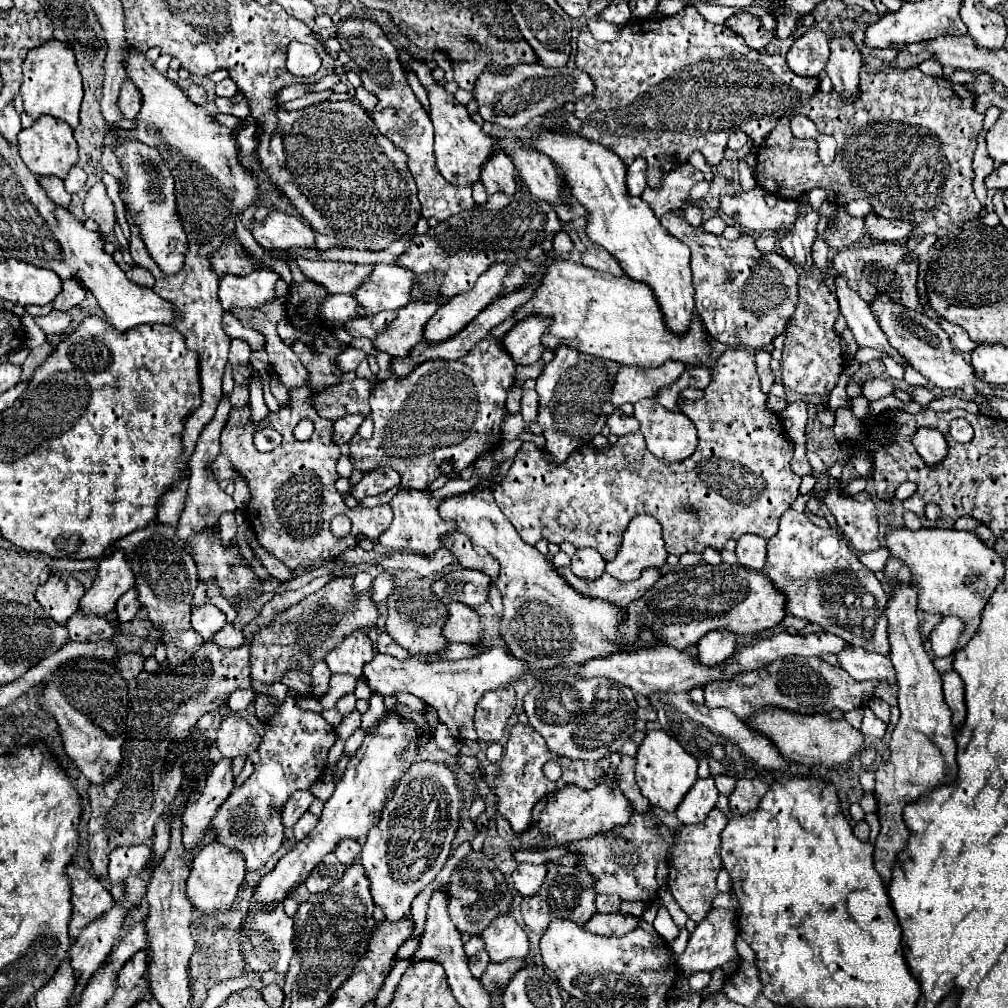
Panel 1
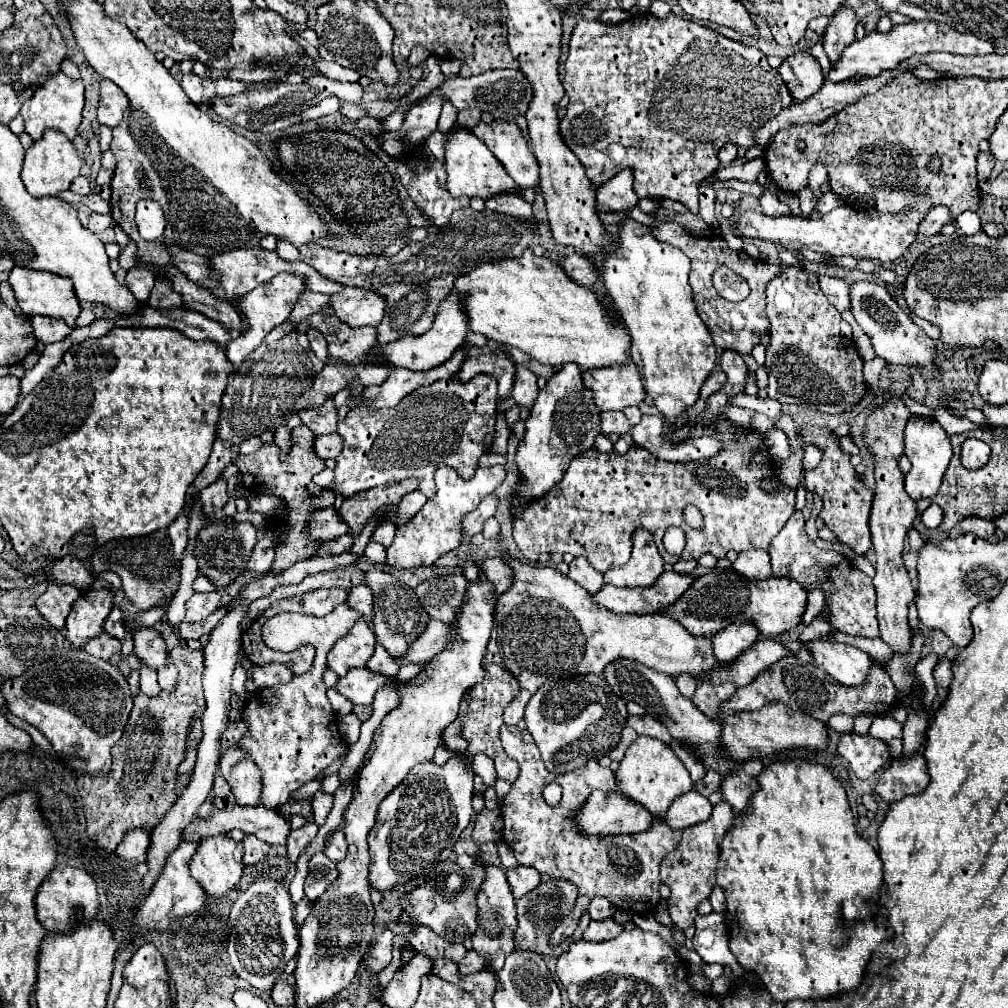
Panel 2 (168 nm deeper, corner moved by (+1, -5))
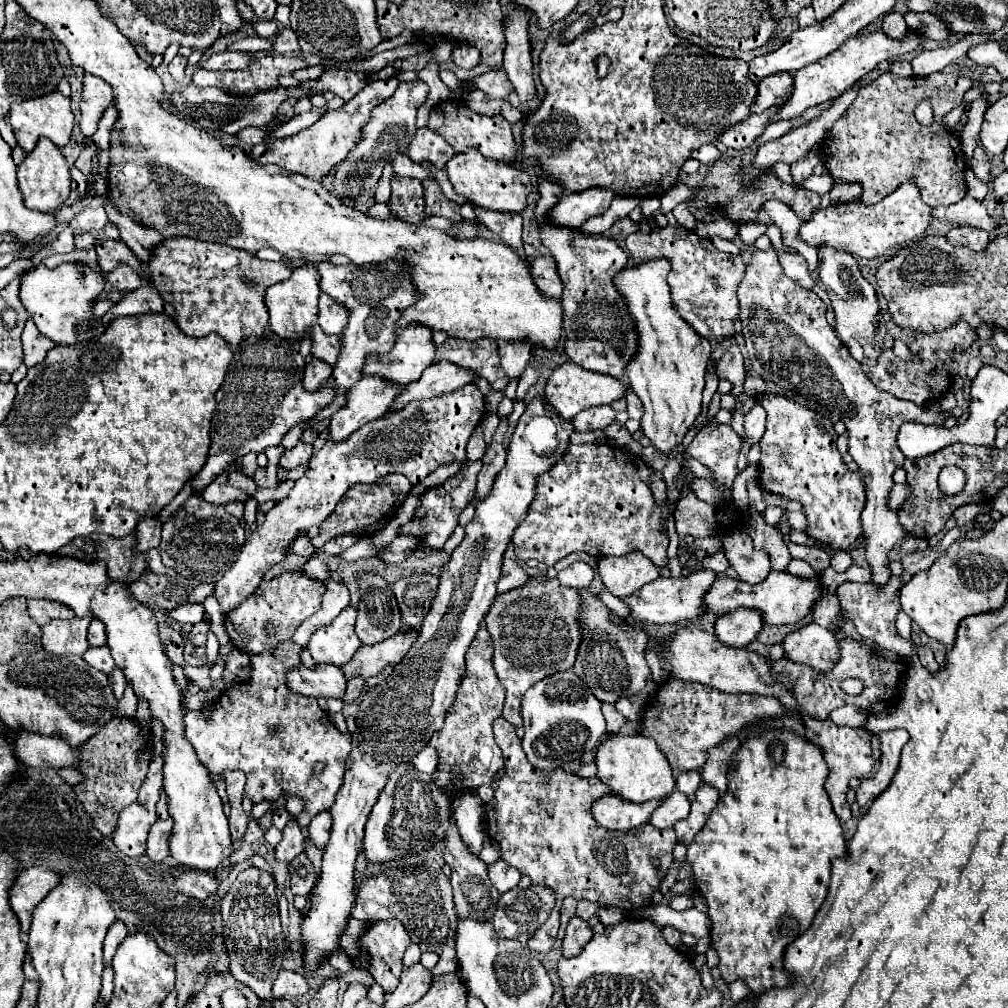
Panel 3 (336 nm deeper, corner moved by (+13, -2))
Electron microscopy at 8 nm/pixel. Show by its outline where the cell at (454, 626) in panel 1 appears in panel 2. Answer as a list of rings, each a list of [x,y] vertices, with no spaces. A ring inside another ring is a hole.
[[[431,619],[427,623],[427,629],[421,633],[421,637],[409,647],[409,651],[403,659],[397,659],[397,663],[407,665],[407,663],[431,661],[435,655],[439,655],[439,651],[451,647],[453,639],[451,639],[449,629],[451,629],[451,623]]]

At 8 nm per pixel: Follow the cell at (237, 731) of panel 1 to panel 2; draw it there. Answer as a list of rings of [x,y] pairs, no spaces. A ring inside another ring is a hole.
[[[231,745],[221,755],[219,773],[231,785],[231,793],[235,795],[237,805],[259,805],[261,771],[255,767],[247,751],[239,751],[239,745]]]

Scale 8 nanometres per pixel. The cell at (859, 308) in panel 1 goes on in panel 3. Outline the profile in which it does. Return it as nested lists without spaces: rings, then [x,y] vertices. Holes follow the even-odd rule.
[[[779,250],[779,264],[781,264],[781,268],[783,268],[783,272],[791,278],[791,280],[795,280],[797,284],[801,284],[803,288],[807,288],[807,290],[811,290],[813,288],[813,278],[811,278],[811,274],[809,274],[809,270],[807,270],[807,262],[805,262],[805,258],[801,256],[801,254],[797,254],[797,252],[787,252],[787,250]]]

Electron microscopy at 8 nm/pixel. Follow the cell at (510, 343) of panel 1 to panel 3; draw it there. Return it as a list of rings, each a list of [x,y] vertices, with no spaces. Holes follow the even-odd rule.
[[[431,364],[431,368],[425,368],[419,382],[409,384],[391,404],[389,412],[395,412],[395,408],[403,408],[403,404],[409,404],[411,400],[427,400],[435,396],[443,396],[445,392],[453,392],[469,382],[473,382],[475,376],[469,370],[457,368],[455,364]]]

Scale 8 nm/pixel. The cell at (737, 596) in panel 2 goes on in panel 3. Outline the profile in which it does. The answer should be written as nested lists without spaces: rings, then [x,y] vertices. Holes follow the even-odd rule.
[[[773,570],[767,576],[767,580],[763,580],[761,584],[747,584],[741,580],[717,578],[705,596],[705,606],[707,606],[707,612],[715,612],[719,616],[725,612],[731,612],[739,606],[757,608],[763,612],[763,620],[767,624],[779,626],[779,624],[795,624],[801,618],[805,618],[811,612],[811,608],[819,602],[819,598],[821,598],[821,582],[817,578],[801,578],[801,576],[793,576],[789,572]]]

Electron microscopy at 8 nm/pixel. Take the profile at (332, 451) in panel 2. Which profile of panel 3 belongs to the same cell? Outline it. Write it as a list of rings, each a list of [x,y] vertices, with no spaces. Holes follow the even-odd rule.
[[[299,442],[295,448],[281,454],[277,466],[283,468],[283,470],[293,470],[293,468],[305,466],[309,462],[309,458],[311,458],[311,444]]]

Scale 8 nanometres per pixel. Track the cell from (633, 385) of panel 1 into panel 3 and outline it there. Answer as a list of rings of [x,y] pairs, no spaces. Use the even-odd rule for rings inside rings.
[[[565,362],[563,366],[555,368],[551,372],[551,376],[547,378],[547,384],[545,384],[545,400],[547,400],[547,404],[551,404],[557,410],[557,414],[563,416],[565,420],[571,420],[577,412],[581,412],[585,408],[611,404],[613,400],[619,400],[625,394],[627,394],[627,388],[619,380],[615,380],[611,376],[587,372],[587,370],[579,368],[573,362]]]

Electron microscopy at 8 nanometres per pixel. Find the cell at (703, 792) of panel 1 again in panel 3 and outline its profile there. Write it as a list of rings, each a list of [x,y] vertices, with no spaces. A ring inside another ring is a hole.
[[[673,792],[671,796],[667,796],[663,800],[663,804],[653,812],[651,816],[651,824],[659,830],[665,828],[673,828],[673,824],[681,818],[687,818],[691,808],[691,802],[687,800],[687,796],[683,796],[681,792]]]

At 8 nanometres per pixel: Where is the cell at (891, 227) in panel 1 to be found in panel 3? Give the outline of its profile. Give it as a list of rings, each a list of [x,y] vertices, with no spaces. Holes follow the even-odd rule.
[[[969,194],[961,202],[957,202],[953,206],[939,206],[939,208],[935,208],[933,216],[937,220],[947,220],[947,222],[953,222],[957,226],[973,226],[973,228],[981,228],[985,232],[997,230],[997,224],[989,216],[985,204],[977,202]]]

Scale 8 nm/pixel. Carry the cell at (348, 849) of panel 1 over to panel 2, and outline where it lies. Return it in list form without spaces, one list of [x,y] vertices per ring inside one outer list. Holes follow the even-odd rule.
[[[337,829],[331,839],[327,841],[325,845],[325,851],[323,851],[333,863],[339,863],[343,859],[343,855],[347,855],[347,841],[345,841],[345,835],[341,829]]]

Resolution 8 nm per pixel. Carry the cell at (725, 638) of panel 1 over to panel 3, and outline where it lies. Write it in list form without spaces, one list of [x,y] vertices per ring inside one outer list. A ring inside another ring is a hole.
[[[737,608],[731,610],[715,622],[715,634],[717,638],[735,648],[743,648],[749,642],[753,642],[763,628],[763,618],[759,610],[749,610],[749,608]]]

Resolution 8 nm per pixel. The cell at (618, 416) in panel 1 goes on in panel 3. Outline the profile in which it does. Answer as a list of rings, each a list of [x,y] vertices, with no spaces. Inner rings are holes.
[[[593,406],[587,408],[583,412],[579,412],[577,416],[571,418],[571,424],[579,430],[579,432],[589,432],[589,430],[599,430],[609,426],[615,420],[615,412],[611,406]]]

